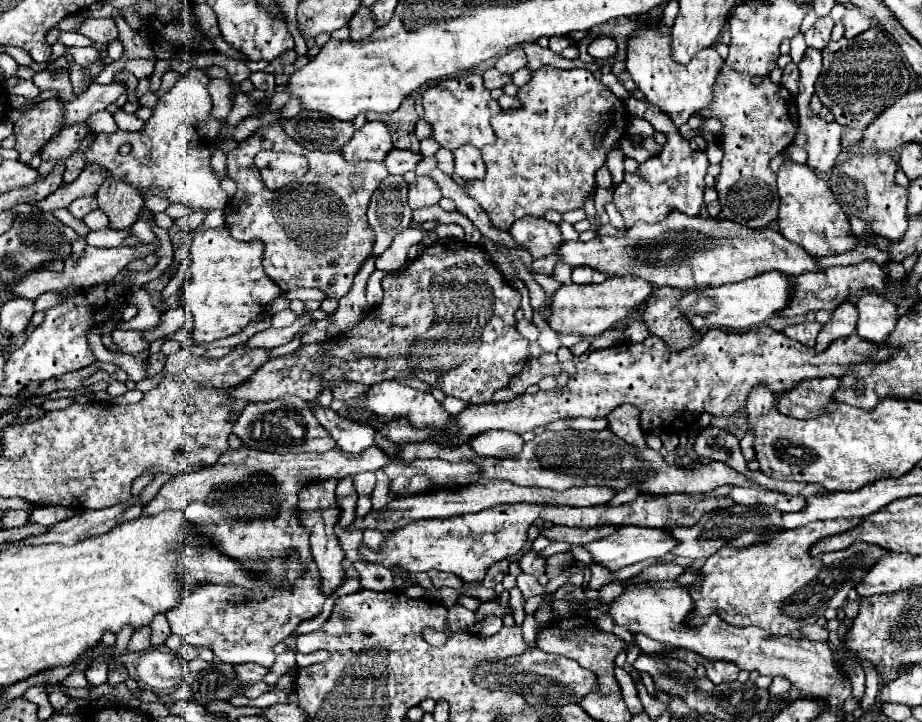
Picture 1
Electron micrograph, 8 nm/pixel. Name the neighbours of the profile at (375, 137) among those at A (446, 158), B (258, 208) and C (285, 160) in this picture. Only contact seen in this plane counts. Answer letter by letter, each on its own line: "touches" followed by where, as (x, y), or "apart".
A: apart
B: touches (359, 160)
C: apart

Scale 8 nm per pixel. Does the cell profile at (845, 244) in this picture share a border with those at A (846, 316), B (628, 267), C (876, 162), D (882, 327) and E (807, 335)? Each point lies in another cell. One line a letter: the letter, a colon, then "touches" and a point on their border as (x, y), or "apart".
A: apart
B: touches (794, 242)
C: touches (836, 199)
D: apart
E: apart

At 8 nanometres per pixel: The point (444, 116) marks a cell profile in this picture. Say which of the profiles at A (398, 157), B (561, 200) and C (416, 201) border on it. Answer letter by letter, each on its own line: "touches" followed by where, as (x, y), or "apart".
A: apart
B: touches (492, 129)
C: apart

